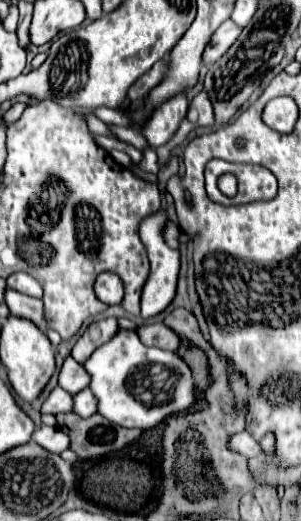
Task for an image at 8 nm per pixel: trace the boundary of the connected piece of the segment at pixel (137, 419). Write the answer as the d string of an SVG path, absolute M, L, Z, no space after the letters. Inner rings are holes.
M119 329L107 343L103 343L101 347L97 347L93 351L93 355L83 363L83 367L85 367L85 371L91 377L89 389L93 391L95 399L97 399L97 413L103 415L107 421L117 423L121 427L137 427L137 429L155 427L157 423L163 423L169 415L185 411L195 401L195 395L193 395L193 377L191 377L191 369L187 367L187 363L183 363L183 359L179 359L171 351L161 351L161 349L155 349L155 347L145 347L139 341L139 337L135 335L135 331ZM151 363L165 365L167 369L179 373L179 381L175 385L177 397L173 393L173 397L171 397L173 401L167 401L163 405L153 405L153 407L137 401L131 395L129 387L127 387L127 379L133 375L133 371L137 367L141 367L141 365L151 365Z

